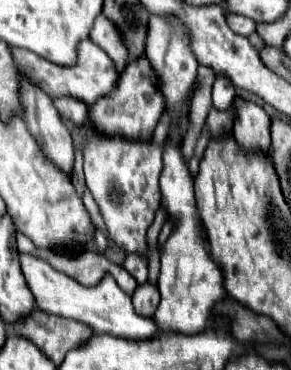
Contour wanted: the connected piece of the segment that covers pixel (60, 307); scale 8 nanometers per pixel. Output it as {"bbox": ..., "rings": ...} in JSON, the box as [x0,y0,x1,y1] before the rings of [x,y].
{"bbox":[20,254,160,340],"rings":[[[20,254],[20,266],[22,266],[22,274],[26,278],[26,284],[36,298],[38,308],[50,316],[72,318],[72,320],[84,322],[90,328],[94,328],[96,334],[122,336],[122,338],[132,338],[132,340],[152,338],[152,336],[160,334],[160,330],[156,330],[156,324],[152,318],[144,318],[134,312],[132,298],[116,284],[116,280],[110,274],[106,274],[96,286],[90,288],[90,286],[78,284],[64,272],[54,270],[46,260],[30,256],[30,254]]]}

